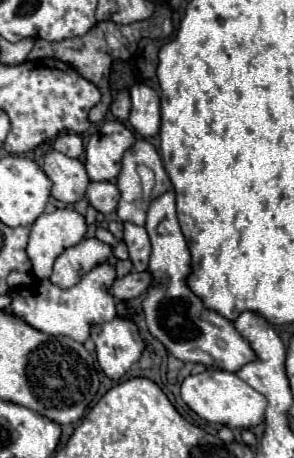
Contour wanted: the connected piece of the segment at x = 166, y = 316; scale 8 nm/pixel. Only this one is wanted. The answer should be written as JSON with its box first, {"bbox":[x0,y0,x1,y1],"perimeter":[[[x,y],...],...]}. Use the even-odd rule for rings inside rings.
{"bbox":[143,191,255,373],"perimeter":[[[167,191],[151,201],[147,211],[145,229],[151,237],[153,253],[149,261],[149,271],[153,271],[155,285],[151,287],[143,299],[145,321],[149,333],[159,339],[167,351],[189,363],[201,363],[205,367],[215,367],[221,371],[237,373],[243,365],[255,361],[255,351],[251,345],[239,335],[235,325],[215,311],[205,309],[201,299],[197,299],[189,287],[185,287],[185,275],[189,275],[189,249],[185,237],[181,235],[177,211],[175,211],[175,193]]]}

